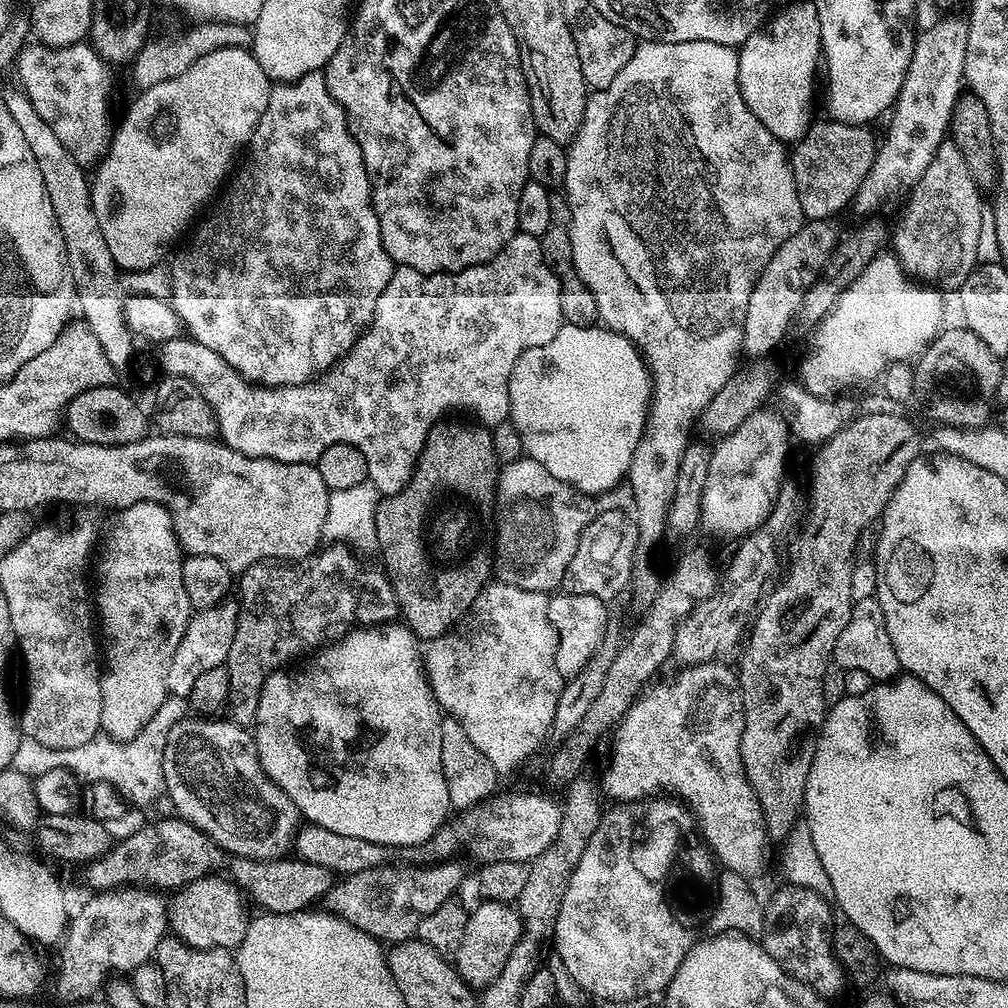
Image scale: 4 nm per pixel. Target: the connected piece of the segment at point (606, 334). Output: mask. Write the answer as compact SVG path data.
M564 324L546 346L534 346L520 355L508 381L512 403L510 423L523 438L525 453L550 470L554 478L569 484L577 493L589 492L596 498L627 477L648 418L652 377L640 352L624 335L603 326L583 328Z

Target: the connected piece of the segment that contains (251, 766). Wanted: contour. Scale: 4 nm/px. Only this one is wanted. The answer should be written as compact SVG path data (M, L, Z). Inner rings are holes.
M187 718L178 722L180 728L174 726L176 732L170 732L162 756L163 791L172 799L175 815L205 832L225 853L233 852L233 857L246 860L281 859L293 847L294 837L302 824L301 814L291 798L262 770L253 733L235 722L227 724L216 719L220 718ZM274 840L280 840L280 844L268 848Z

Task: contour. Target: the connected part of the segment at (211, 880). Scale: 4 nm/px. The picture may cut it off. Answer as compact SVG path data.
M209 874L179 889L167 905L171 935L192 948L232 950L239 946L248 929L250 915L244 909L245 893L231 879L228 880L223 880L220 874Z

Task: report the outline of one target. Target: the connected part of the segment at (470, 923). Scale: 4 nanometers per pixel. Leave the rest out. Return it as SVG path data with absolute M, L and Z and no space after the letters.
M487 898L481 901L476 909L472 908L467 913L465 933L462 934L461 944L454 955L456 972L473 990L483 990L496 981L502 966L506 966L514 946L520 941L522 931L520 914L512 904Z

